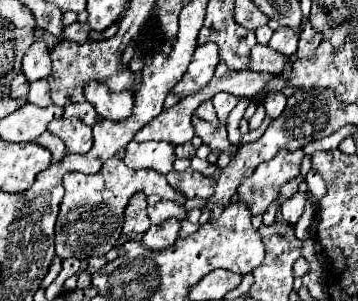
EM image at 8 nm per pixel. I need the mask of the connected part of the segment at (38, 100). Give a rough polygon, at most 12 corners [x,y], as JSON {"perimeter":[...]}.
{"perimeter":[[46,79],[30,85],[28,101],[48,107],[50,85]]}

